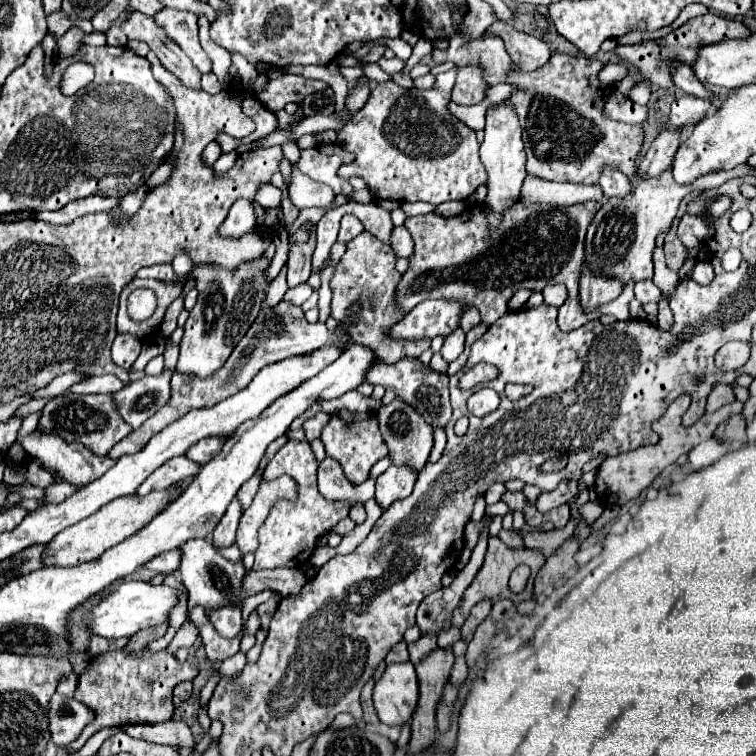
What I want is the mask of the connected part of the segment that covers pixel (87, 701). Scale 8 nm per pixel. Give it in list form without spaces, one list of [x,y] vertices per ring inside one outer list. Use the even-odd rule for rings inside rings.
[[[122,649],[106,651],[98,655],[96,663],[90,663],[90,667],[82,673],[78,681],[78,689],[74,693],[74,699],[82,701],[90,709],[94,709],[96,719],[82,731],[82,735],[72,741],[70,753],[78,751],[88,737],[92,737],[102,727],[112,727],[120,723],[160,723],[168,721],[172,717],[172,689],[180,681],[194,679],[198,673],[198,667],[190,661],[178,663],[172,653],[168,651],[138,651],[132,655],[126,655]]]

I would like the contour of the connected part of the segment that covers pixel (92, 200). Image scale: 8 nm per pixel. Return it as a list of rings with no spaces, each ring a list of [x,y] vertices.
[[[84,197],[84,199],[78,199],[78,201],[72,201],[68,203],[66,207],[58,209],[58,211],[52,211],[52,213],[38,213],[36,217],[42,219],[42,221],[48,221],[48,223],[54,223],[54,225],[68,225],[72,223],[74,219],[82,217],[82,215],[88,215],[88,213],[98,213],[98,211],[108,211],[112,209],[120,199],[104,199],[104,197]]]

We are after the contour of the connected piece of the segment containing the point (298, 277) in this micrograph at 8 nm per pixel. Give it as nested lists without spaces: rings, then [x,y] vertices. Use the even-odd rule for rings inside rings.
[[[312,235],[312,239],[308,243],[296,243],[290,249],[288,255],[288,287],[296,287],[300,283],[306,283],[310,277],[310,259],[312,259],[312,251],[316,245],[316,237]]]

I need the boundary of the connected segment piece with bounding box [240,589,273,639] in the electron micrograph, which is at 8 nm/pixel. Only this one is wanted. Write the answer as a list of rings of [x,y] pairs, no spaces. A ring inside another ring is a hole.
[[[266,589],[263,592],[260,592],[254,596],[247,597],[244,600],[244,605],[242,605],[242,631],[240,631],[240,639],[244,637],[244,628],[247,622],[247,619],[249,615],[256,609],[256,607],[263,603],[268,601],[273,595],[273,590]]]

